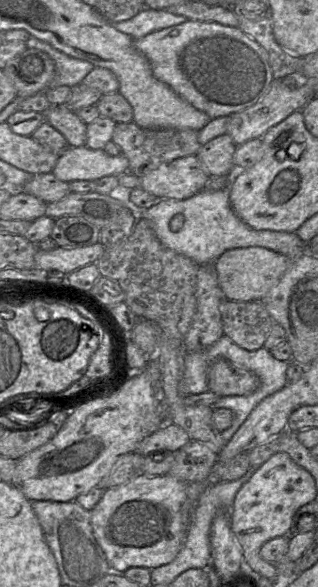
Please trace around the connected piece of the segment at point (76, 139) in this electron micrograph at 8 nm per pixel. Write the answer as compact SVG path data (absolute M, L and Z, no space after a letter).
M51 105L44 114L45 121L64 136L69 147L86 145L87 124L66 105Z

